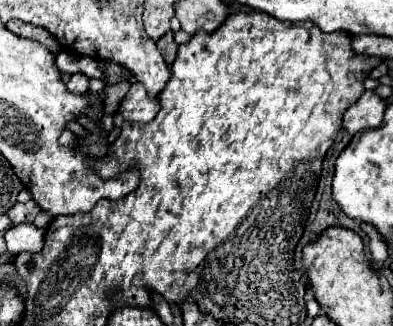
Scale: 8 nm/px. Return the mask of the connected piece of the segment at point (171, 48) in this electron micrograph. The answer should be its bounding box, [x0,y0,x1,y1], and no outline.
[156,32,178,64]

